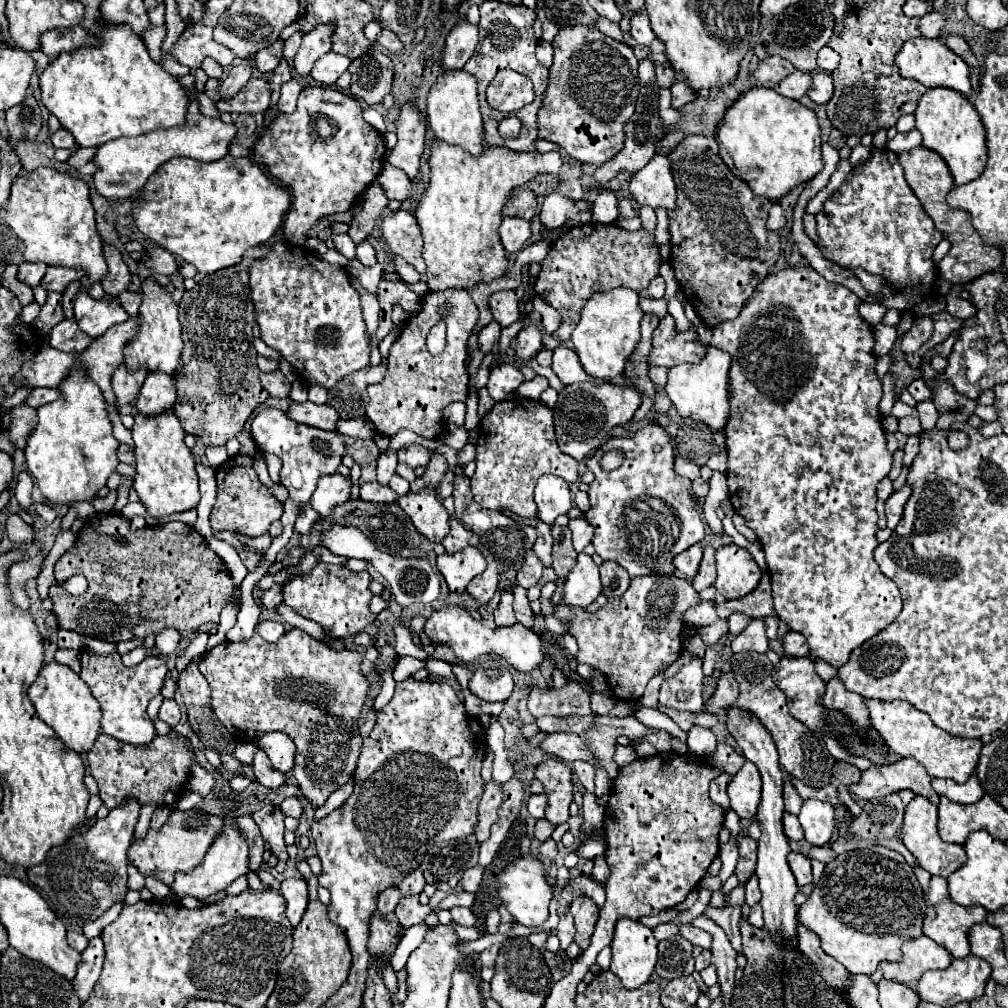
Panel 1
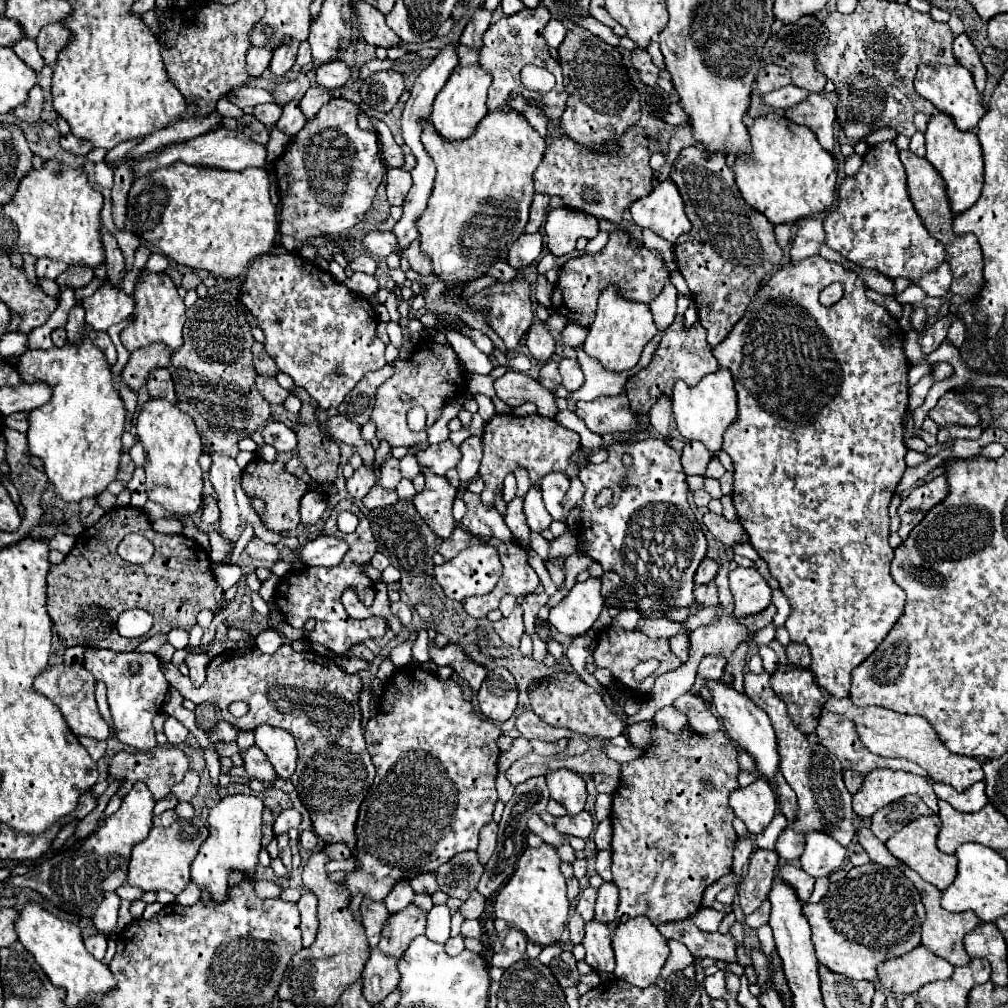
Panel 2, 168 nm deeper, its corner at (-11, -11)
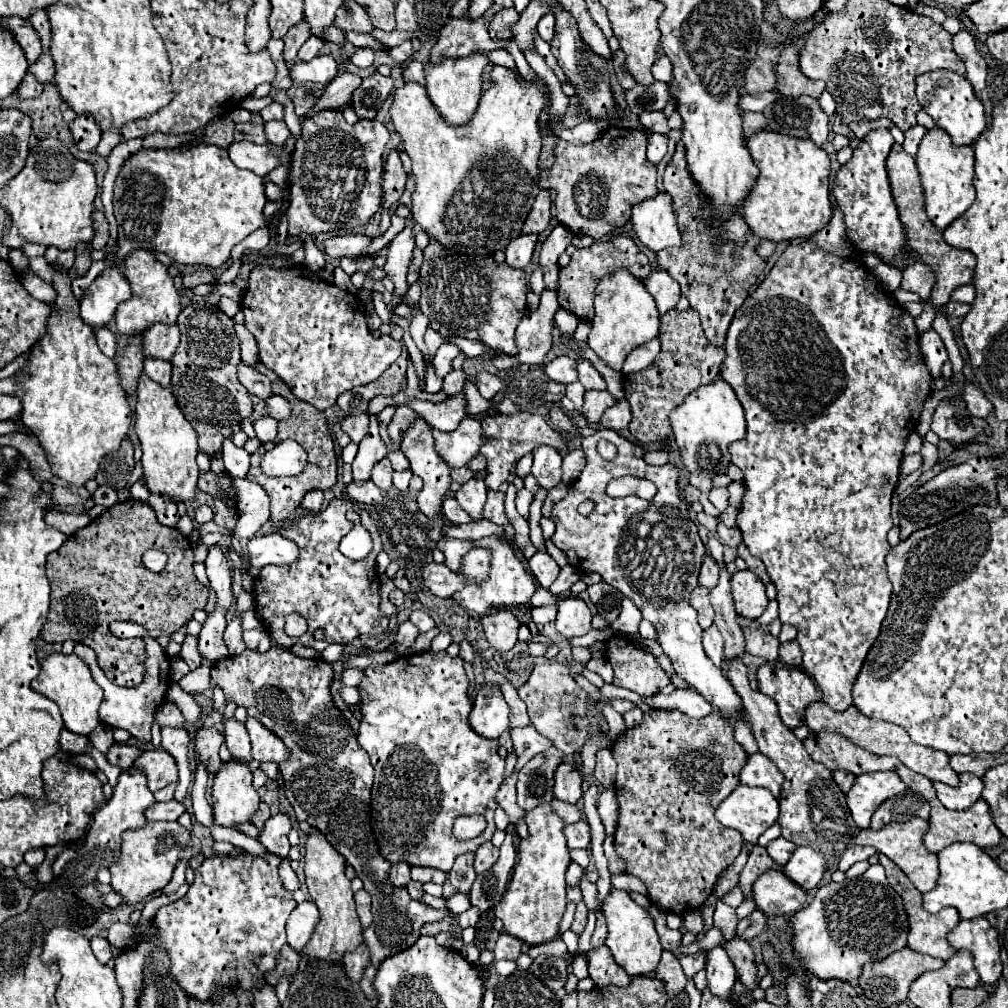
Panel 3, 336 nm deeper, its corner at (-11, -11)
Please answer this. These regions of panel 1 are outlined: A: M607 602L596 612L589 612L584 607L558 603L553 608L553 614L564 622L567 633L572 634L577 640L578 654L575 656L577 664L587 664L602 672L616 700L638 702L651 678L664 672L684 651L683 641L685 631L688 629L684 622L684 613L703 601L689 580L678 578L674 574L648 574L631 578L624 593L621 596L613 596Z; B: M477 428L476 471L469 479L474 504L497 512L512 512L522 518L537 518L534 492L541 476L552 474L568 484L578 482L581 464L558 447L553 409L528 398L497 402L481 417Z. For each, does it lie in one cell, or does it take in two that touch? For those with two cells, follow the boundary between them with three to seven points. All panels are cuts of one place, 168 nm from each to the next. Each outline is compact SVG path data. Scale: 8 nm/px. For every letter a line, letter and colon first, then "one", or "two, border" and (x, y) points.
A: one
B: one

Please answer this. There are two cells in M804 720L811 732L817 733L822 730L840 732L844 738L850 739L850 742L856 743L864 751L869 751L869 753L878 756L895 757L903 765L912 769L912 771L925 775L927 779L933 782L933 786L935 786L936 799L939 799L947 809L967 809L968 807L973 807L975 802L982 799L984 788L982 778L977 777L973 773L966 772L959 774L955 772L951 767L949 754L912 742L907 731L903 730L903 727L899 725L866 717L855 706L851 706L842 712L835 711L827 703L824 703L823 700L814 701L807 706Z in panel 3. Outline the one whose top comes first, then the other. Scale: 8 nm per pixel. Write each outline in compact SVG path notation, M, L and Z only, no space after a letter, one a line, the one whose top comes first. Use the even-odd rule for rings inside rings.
M823 700L814 701L807 706L804 720L806 726L811 732L817 733L822 730L840 732L844 738L850 739L850 742L856 743L862 747L864 751L869 751L878 756L892 756L899 759L903 765L912 769L916 773L925 775L930 781L940 781L943 784L957 787L960 783L959 773L955 772L950 764L950 756L944 751L927 748L912 742L911 737L907 734L903 727L888 723L887 721L872 719L860 713L855 706L851 706L845 711L835 711L829 707Z
M961 773L960 783L957 787L934 781L936 799L943 803L944 807L950 810L963 810L973 807L975 802L982 799L984 783L982 778L973 773Z

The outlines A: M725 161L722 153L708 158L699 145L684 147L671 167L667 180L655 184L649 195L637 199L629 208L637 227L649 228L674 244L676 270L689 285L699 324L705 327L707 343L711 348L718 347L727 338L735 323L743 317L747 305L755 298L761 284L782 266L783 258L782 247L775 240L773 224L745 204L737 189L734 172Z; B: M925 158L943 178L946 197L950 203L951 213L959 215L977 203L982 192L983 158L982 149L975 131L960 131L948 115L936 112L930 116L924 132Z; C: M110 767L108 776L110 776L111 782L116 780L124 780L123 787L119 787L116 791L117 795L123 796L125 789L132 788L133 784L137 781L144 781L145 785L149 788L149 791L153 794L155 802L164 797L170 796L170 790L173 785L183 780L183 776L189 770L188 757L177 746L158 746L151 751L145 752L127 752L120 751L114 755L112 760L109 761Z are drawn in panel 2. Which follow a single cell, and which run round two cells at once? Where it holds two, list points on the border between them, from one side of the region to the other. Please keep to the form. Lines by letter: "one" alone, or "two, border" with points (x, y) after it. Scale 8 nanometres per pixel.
A: two, border (667, 178), (678, 190), (684, 212), (690, 223), (688, 232), (681, 235), (674, 243)
B: one
C: one

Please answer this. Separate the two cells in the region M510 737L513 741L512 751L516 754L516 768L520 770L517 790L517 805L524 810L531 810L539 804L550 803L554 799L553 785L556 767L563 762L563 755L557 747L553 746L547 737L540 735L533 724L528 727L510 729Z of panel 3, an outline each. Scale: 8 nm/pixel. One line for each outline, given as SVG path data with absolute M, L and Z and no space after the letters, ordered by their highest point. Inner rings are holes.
M528 724L528 727L510 729L510 737L513 741L512 751L516 754L517 769L523 768L535 755L553 747L553 742L540 735L533 724Z
M551 747L535 755L520 768L517 790L517 805L531 810L539 804L550 803L554 799L553 785L556 767L563 762L563 755L557 747Z

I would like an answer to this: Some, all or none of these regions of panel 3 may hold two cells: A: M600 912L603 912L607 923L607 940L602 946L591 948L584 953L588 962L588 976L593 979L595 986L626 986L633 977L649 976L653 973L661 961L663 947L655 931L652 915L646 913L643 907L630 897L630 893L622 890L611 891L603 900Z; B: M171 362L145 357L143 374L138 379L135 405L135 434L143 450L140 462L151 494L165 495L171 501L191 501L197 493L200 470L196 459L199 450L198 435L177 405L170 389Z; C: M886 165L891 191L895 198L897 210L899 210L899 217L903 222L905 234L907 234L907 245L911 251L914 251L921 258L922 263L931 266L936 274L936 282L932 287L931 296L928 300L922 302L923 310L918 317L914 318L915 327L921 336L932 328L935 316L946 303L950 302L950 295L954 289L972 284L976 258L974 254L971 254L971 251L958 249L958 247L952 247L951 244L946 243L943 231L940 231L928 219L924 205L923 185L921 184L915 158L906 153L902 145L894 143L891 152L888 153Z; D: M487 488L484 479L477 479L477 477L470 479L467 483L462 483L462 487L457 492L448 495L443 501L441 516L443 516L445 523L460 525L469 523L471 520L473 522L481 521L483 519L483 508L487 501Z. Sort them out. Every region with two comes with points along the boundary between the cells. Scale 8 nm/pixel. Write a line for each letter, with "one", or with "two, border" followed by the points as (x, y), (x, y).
A: two, border (604, 943), (614, 961), (630, 978)
B: two, border (143, 374), (145, 373), (152, 380), (169, 388)
C: one
D: two, border (452, 494), (453, 498), (472, 519)

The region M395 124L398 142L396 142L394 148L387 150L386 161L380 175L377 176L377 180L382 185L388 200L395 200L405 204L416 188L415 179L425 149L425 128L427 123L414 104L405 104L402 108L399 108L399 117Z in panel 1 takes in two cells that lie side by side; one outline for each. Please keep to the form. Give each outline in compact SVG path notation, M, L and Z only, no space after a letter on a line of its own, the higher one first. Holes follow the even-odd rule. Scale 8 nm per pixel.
M405 104L399 108L395 124L398 142L394 148L387 150L386 161L415 180L425 149L426 120L414 104Z
M385 161L377 180L382 185L388 200L399 201L403 204L408 202L416 188L415 180L408 178L406 173L390 165L388 161Z

